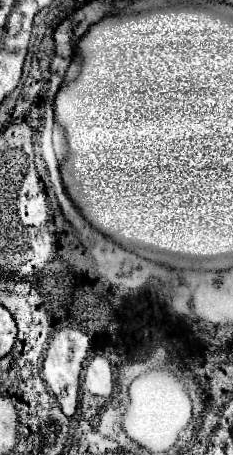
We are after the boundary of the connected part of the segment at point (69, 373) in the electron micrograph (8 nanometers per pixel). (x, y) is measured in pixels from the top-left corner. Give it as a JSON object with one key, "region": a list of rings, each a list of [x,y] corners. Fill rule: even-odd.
{"region":[[[65,327],[61,329],[49,343],[45,361],[43,361],[43,379],[49,385],[49,389],[55,393],[61,409],[65,415],[73,415],[77,409],[77,397],[79,397],[79,373],[81,363],[87,357],[87,351],[92,347],[92,339],[89,339],[81,329]]]}

